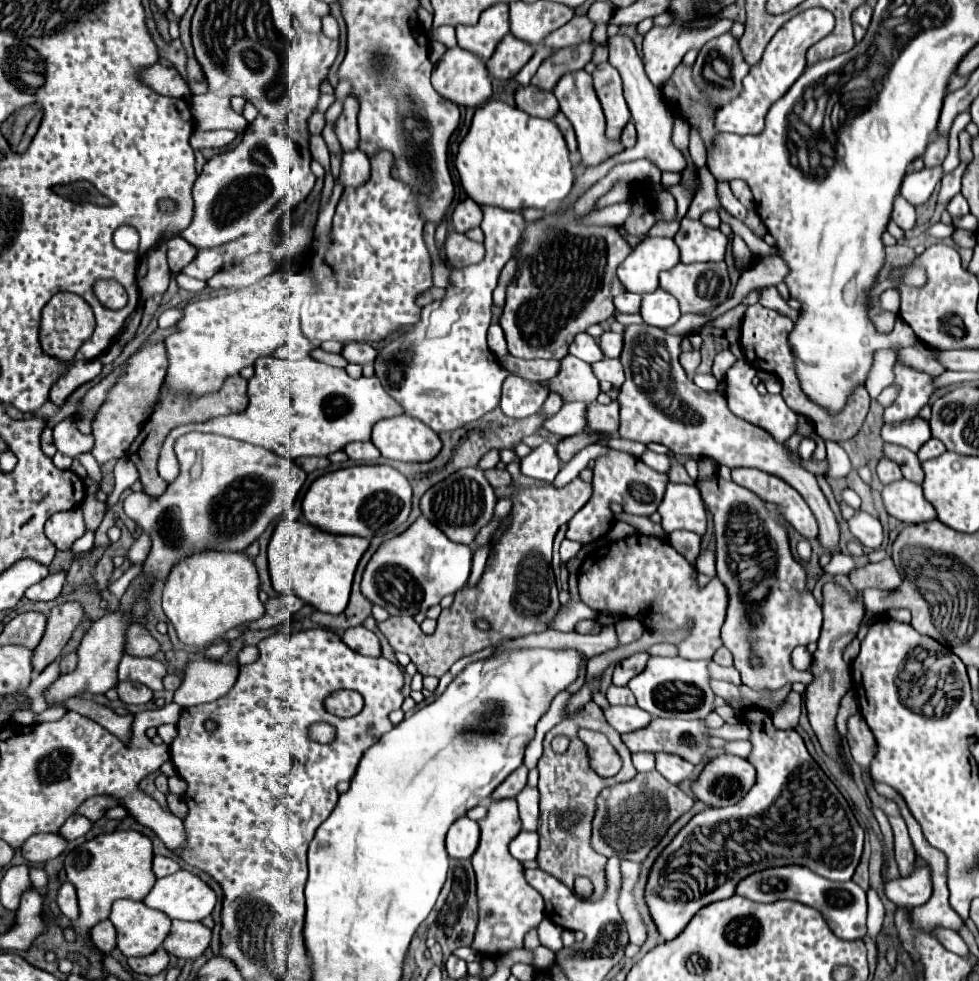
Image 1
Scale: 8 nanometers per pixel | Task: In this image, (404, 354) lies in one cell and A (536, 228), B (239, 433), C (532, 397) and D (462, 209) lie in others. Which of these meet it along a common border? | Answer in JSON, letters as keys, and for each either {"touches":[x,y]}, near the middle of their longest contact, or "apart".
{"A":{"touches":[518,241]},"B":{"touches":[388,393]},"C":{"touches":[501,388]},"D":{"touches":[482,215]}}

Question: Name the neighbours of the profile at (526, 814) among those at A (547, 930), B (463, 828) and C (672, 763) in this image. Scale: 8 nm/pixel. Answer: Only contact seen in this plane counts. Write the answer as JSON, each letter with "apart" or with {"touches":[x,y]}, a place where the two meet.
{"A":"apart","B":"apart","C":"apart"}

